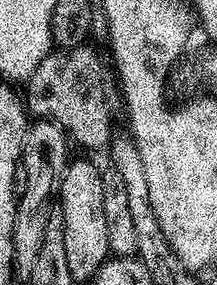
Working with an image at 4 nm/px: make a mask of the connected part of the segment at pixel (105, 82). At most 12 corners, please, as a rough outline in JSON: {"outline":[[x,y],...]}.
{"outline":[[89,44],[50,51],[25,108],[86,149],[112,141],[120,89]]}

